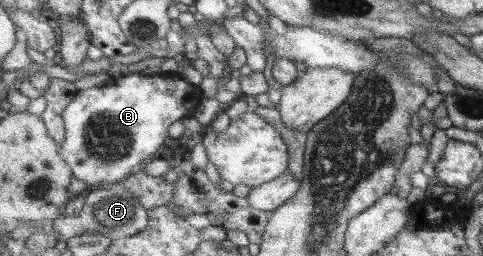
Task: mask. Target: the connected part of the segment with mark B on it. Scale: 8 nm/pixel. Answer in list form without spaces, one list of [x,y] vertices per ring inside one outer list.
[[[139,72],[120,74],[118,79],[109,80],[102,86],[80,90],[63,113],[66,137],[64,143],[59,146],[61,158],[70,166],[74,177],[87,184],[88,190],[123,182],[134,171],[134,167],[145,166],[152,160],[156,151],[161,149],[166,139],[170,137],[168,129],[172,123],[194,115],[196,108],[194,103],[190,102],[192,89],[193,85],[184,83],[182,79],[161,77],[157,74],[145,75]]]

